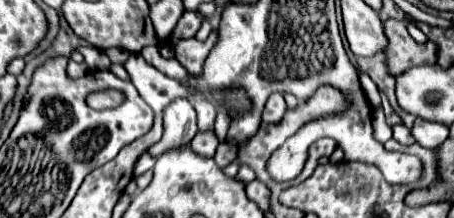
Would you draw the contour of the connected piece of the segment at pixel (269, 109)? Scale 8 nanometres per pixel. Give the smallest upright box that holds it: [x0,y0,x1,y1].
[263,93,287,125]

